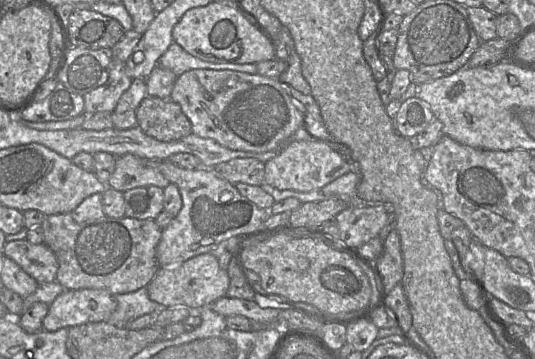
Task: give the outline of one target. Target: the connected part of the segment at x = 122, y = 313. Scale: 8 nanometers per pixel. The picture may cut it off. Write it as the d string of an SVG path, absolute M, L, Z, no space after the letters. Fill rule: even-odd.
M146 287L114 296L117 301L117 308L110 315L107 322L117 328L125 328L129 322L138 317L156 313L161 308L167 308L161 307L151 300Z

